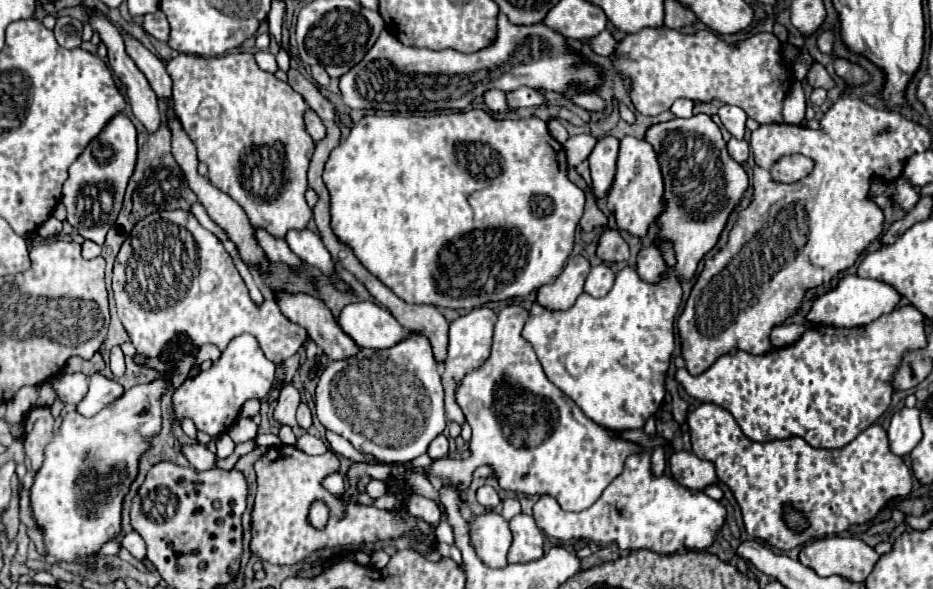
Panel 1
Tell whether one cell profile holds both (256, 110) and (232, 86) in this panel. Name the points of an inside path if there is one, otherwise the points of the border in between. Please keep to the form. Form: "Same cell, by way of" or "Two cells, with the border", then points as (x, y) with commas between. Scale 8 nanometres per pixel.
Same cell, by way of (247, 93)

